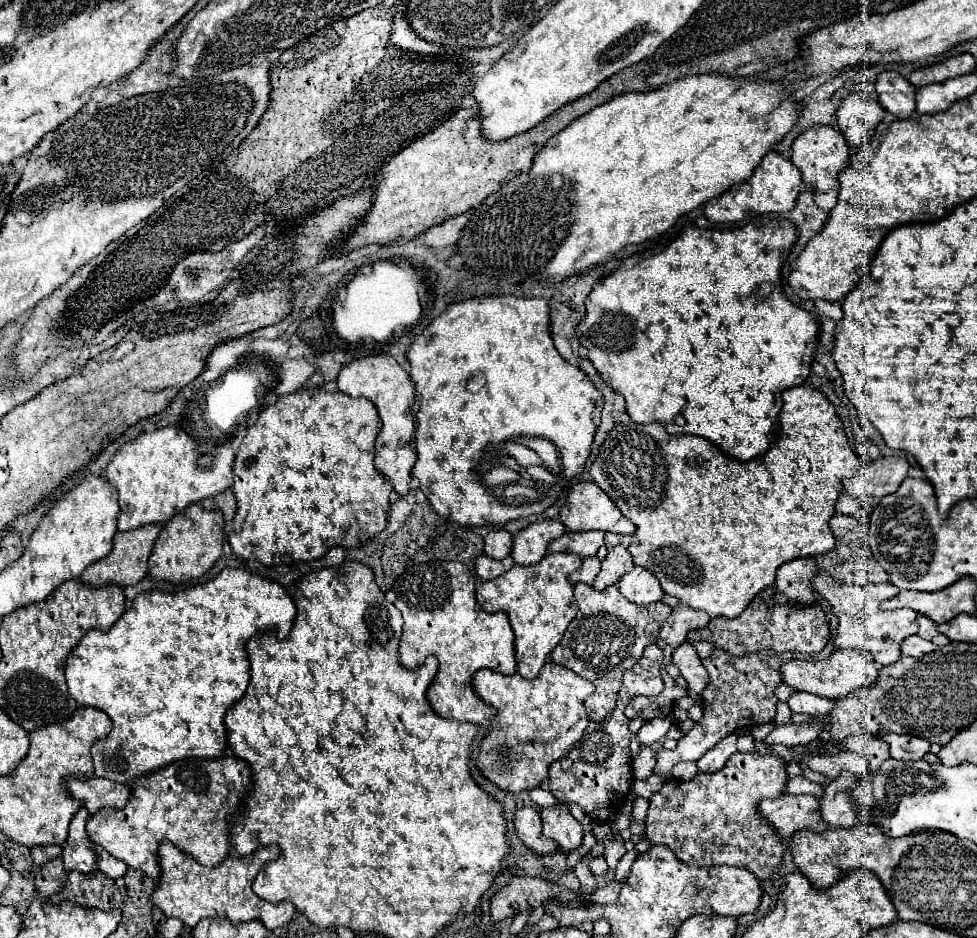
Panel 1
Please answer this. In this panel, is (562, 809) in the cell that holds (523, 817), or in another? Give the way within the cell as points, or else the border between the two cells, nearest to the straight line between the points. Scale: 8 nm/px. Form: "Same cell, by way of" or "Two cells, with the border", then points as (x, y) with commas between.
Two cells, with the border (540, 810), (540, 816), (542, 819), (542, 834), (546, 838), (553, 840), (558, 845), (559, 853)

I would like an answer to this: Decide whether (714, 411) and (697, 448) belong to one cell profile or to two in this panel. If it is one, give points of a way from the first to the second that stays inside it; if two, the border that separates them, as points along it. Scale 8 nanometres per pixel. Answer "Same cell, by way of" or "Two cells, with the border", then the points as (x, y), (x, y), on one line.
Two cells, with the border (664, 427), (673, 435), (691, 434), (701, 436), (703, 439), (712, 442), (724, 454), (737, 458)

